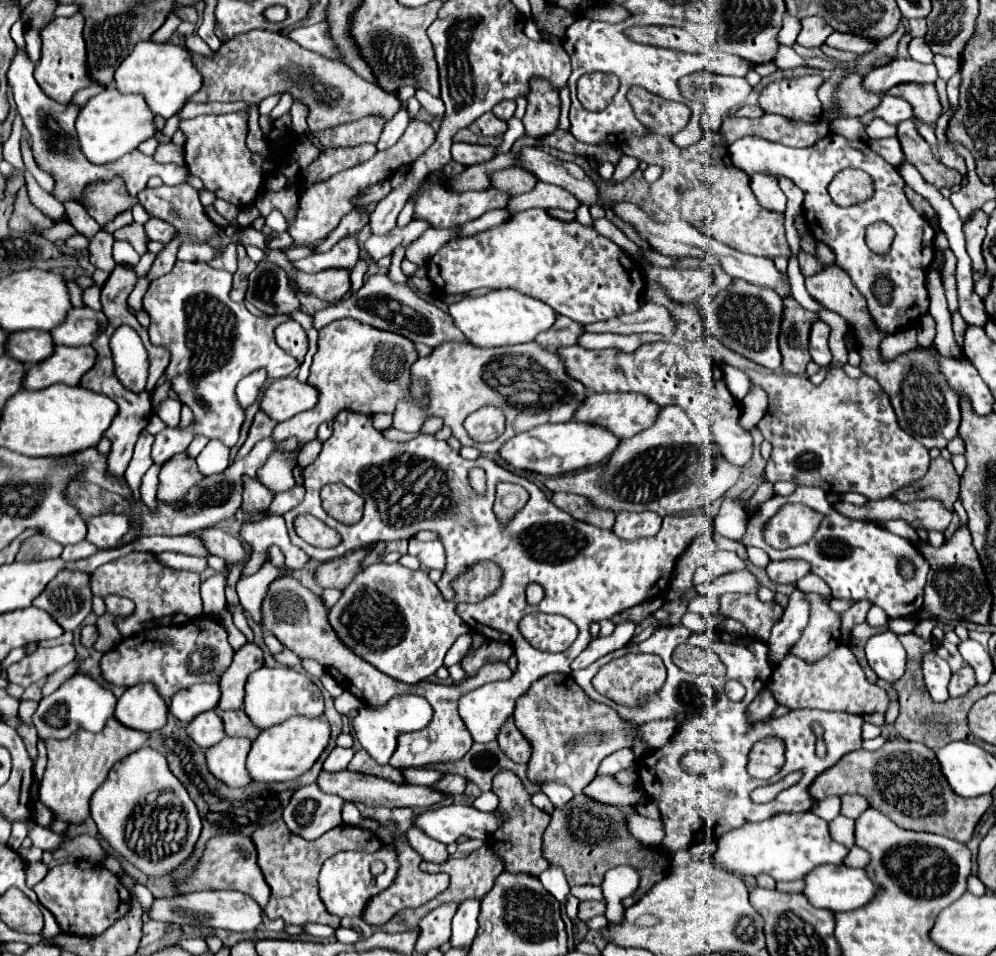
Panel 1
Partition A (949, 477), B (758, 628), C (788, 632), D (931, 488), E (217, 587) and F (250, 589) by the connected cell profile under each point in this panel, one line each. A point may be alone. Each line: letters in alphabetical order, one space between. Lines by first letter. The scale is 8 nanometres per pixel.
A D
B
C
E
F

